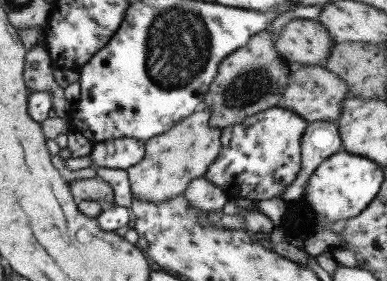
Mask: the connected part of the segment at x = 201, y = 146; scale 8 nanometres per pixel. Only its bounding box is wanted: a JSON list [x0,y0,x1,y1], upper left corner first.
[125,105,221,204]

